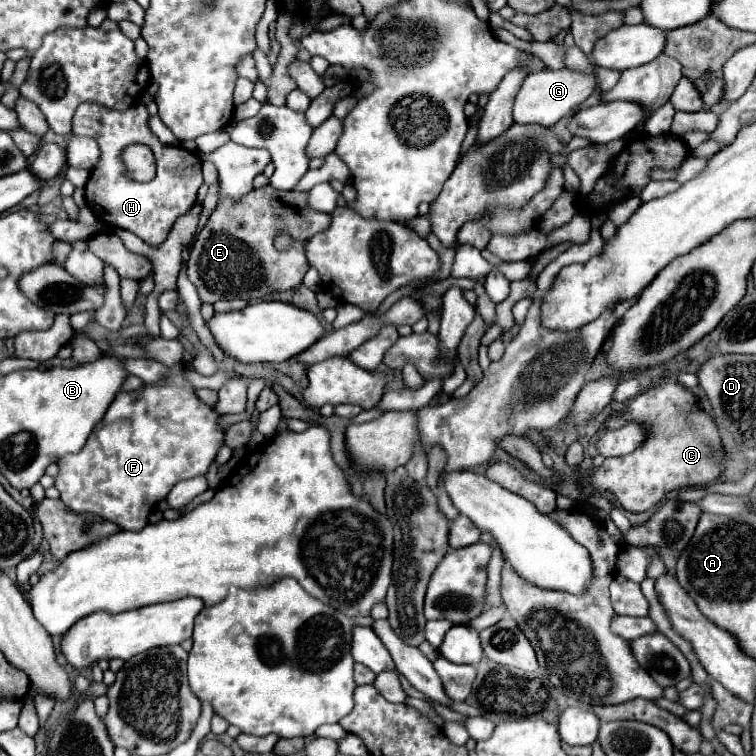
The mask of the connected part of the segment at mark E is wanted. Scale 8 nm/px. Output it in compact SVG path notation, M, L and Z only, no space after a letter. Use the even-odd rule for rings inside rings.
M271 183L253 189L239 201L219 195L217 207L205 227L197 233L189 255L189 281L197 287L203 303L219 299L255 301L273 291L289 291L301 285L309 265L303 243L331 223L329 213L319 213L307 205L305 191L279 191ZM277 231L289 231L297 241L287 251L273 247Z

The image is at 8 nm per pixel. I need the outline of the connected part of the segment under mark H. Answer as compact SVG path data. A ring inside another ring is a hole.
M83 103L73 115L73 133L93 137L101 149L99 165L95 165L95 171L91 171L91 177L85 185L85 201L93 215L101 223L127 229L141 237L147 245L157 247L167 239L175 219L195 205L197 189L201 187L203 179L199 157L181 147L159 143L159 139L147 127L147 117L149 113L143 103L135 103L123 113L117 109L103 109L95 103ZM131 143L143 143L151 147L157 161L157 177L153 181L137 183L125 176L125 166L119 155L121 149Z

